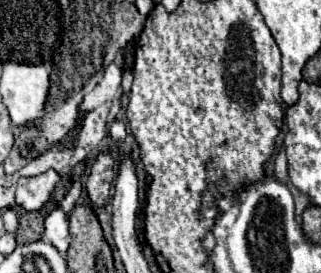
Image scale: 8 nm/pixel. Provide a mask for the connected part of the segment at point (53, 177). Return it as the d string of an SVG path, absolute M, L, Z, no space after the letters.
M48 170L32 178L20 178L16 188L16 204L22 206L26 212L40 210L50 200L58 182L60 174L54 170Z

